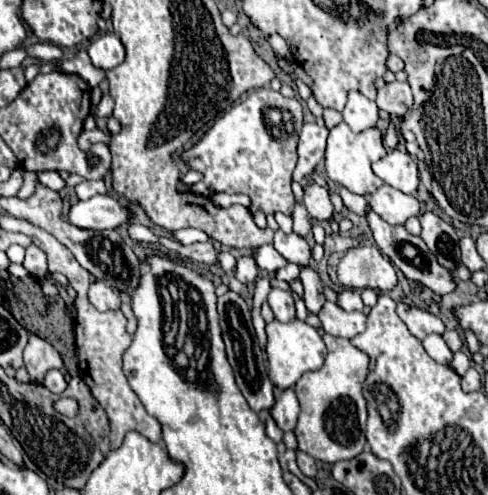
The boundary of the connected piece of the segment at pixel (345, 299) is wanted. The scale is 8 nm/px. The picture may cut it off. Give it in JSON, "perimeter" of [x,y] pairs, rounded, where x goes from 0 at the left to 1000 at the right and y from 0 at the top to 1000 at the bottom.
{"perimeter":[[[699,582],[695,594],[691,594],[691,618],[711,626],[711,630],[723,630],[723,626],[744,626],[744,610],[740,610],[740,598],[736,598],[736,586],[723,586],[723,582]]]}

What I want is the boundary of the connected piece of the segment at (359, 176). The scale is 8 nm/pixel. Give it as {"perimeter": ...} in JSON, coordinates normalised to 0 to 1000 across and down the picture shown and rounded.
{"perimeter":[[[699,246],[674,267],[670,279],[670,307],[666,307],[670,356],[682,368],[719,384],[723,392],[764,392],[773,380],[785,376],[785,364],[764,352],[760,331],[785,315],[789,315],[789,299],[785,299],[785,271],[777,259],[756,259],[740,271],[727,271],[707,246]]]}

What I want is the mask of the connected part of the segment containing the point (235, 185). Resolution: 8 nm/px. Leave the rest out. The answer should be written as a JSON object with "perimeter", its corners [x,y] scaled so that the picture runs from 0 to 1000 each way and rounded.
{"perimeter":[[[531,178],[506,190],[482,206],[400,295],[371,311],[391,343],[416,352],[416,364],[395,376],[395,388],[424,400],[432,388],[506,392],[514,400],[514,428],[535,424],[547,436],[580,428],[584,436],[596,436],[605,416],[596,352],[609,335],[617,255],[621,226],[605,198],[580,198],[555,178]]]}

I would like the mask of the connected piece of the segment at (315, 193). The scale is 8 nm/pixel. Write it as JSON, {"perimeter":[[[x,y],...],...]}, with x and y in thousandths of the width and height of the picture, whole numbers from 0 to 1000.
{"perimeter":[[[633,372],[625,380],[625,420],[641,444],[674,444],[682,436],[682,412],[674,404],[670,380],[654,372]]]}

